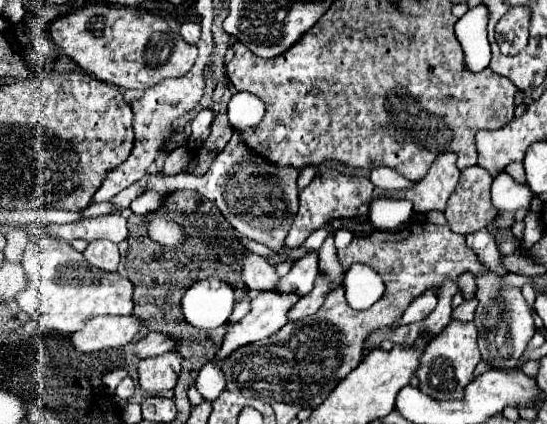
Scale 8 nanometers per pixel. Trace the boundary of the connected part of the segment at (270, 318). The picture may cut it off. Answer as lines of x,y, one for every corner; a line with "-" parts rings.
263,292
251,302
251,312
237,322
227,322
225,340
215,356
217,362
231,356
237,348
277,334
285,324
285,314
299,300
295,294

